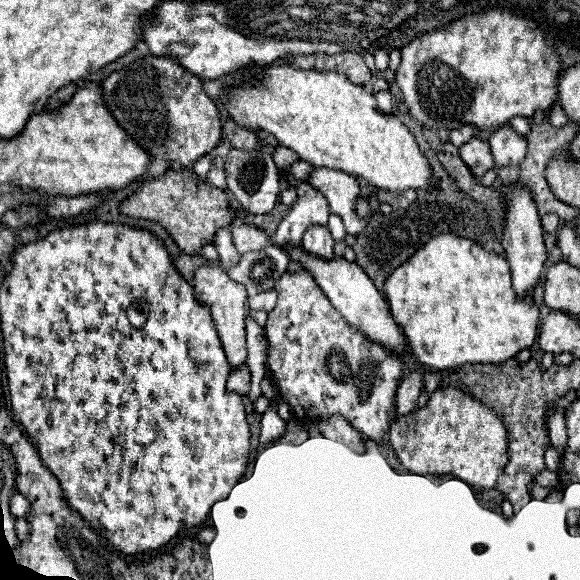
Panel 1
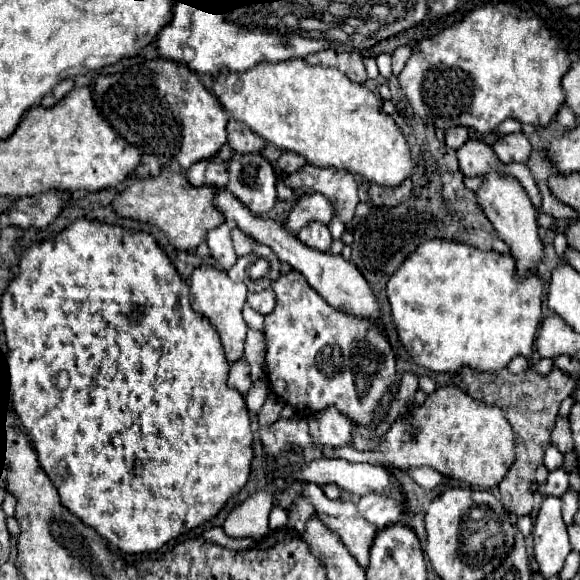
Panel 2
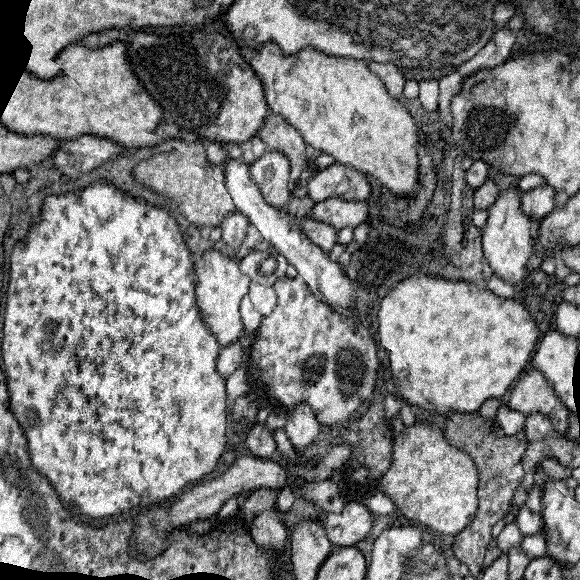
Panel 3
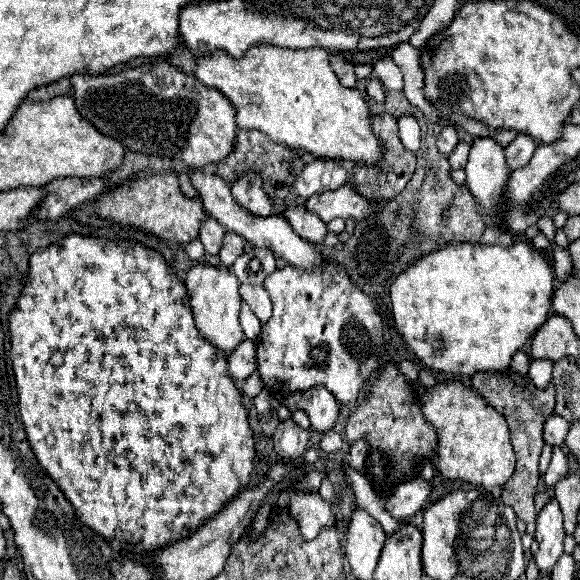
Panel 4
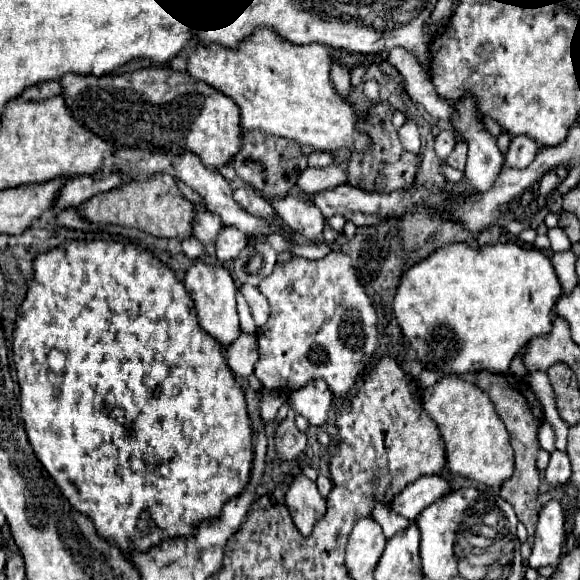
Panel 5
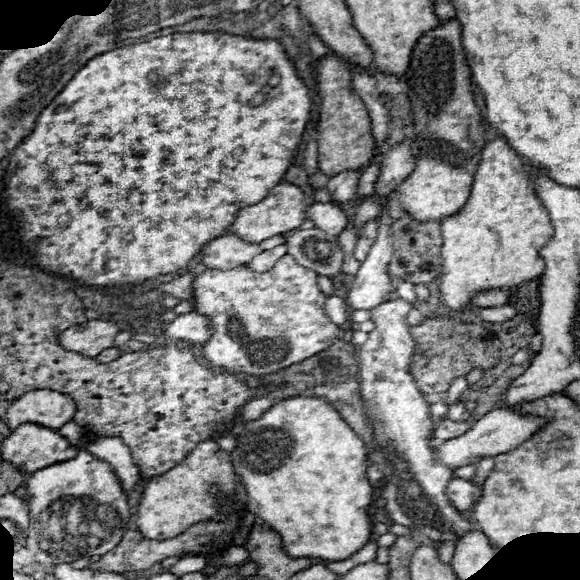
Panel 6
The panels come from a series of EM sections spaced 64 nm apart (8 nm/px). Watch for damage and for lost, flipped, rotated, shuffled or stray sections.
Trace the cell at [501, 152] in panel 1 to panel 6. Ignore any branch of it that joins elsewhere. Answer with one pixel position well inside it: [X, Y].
[462, 494]

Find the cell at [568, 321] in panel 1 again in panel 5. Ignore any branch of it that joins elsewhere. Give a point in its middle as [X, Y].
[546, 351]

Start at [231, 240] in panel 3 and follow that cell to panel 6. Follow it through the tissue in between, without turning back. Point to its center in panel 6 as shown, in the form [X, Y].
[343, 187]

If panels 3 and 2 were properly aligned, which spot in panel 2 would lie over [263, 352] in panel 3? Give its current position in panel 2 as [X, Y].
[272, 353]

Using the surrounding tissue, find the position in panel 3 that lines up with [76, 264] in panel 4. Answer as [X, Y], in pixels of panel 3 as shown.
[93, 220]

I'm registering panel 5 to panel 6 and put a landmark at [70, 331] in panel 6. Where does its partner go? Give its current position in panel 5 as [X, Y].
[292, 514]

